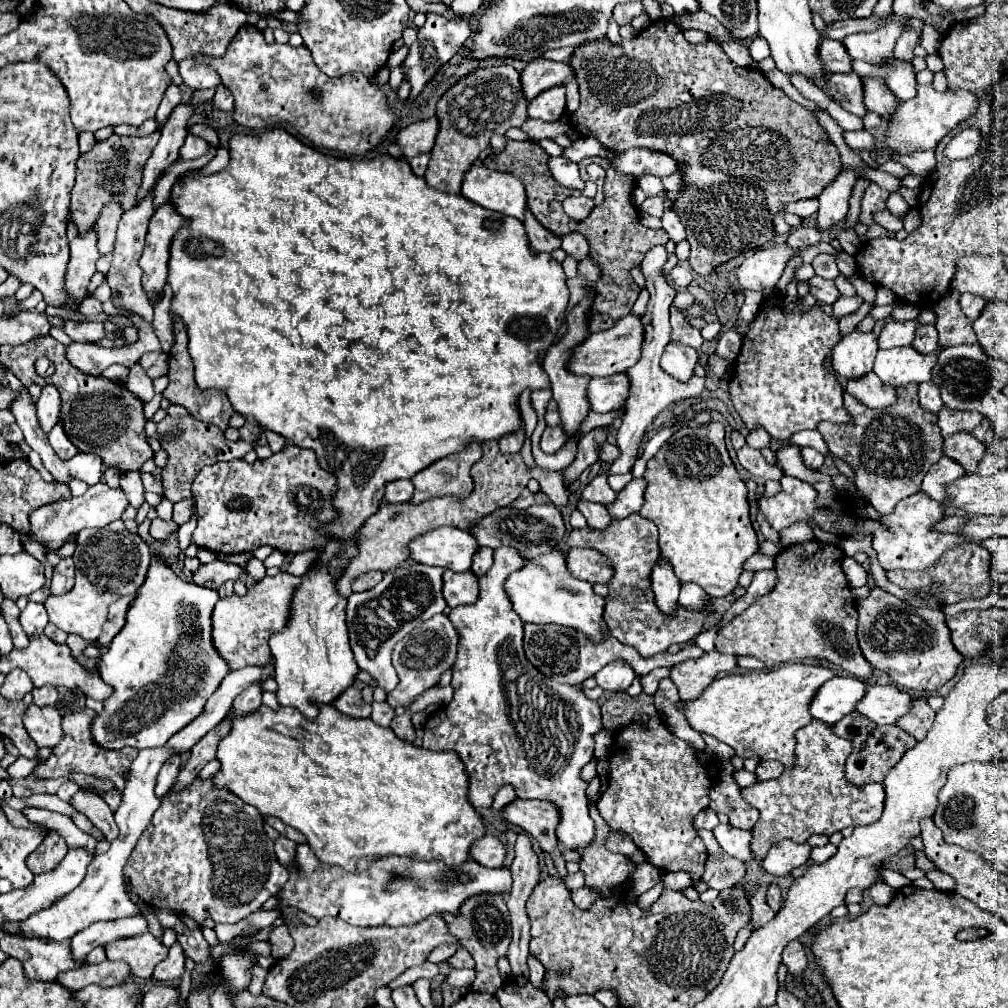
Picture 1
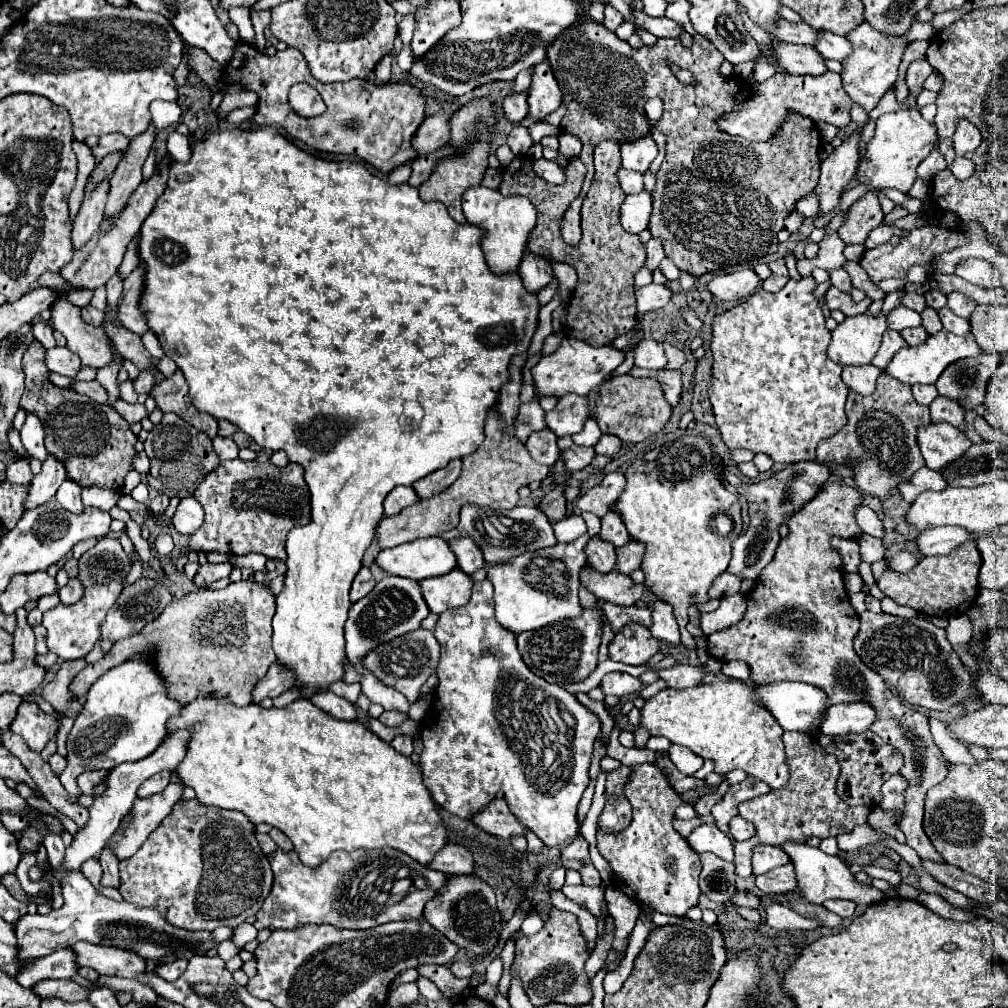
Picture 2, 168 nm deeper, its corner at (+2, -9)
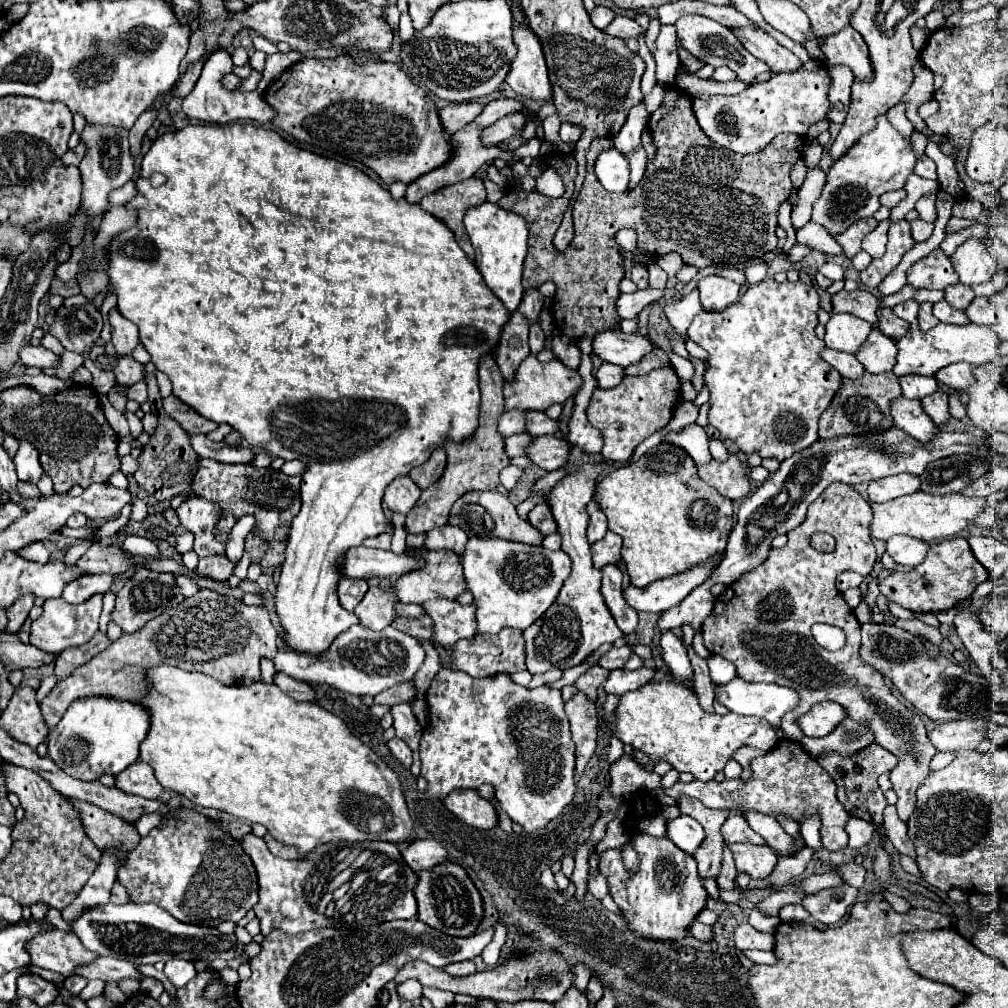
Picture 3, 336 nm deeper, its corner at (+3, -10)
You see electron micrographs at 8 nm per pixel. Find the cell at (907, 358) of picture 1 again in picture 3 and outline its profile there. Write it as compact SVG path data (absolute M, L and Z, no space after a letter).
M906 300L900 302L892 308L892 312L910 322L910 334L906 334L906 338L898 340L898 362L892 368L892 372L896 376L908 376L908 374L920 374L920 376L934 376L938 370L942 370L948 364L954 362L970 362L974 366L982 366L990 360L994 360L996 352L998 352L998 344L1000 338L988 328L988 326L974 326L974 324L966 324L966 326L950 326L950 324L938 324L936 328L922 332L918 328L918 310L920 304L916 300Z

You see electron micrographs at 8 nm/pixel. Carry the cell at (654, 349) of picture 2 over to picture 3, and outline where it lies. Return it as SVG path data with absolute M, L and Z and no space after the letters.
M620 330L598 334L598 338L594 338L594 342L592 342L594 354L598 354L602 360L618 364L622 368L638 364L652 350L654 350L654 346L648 338L636 336L636 334L624 334Z

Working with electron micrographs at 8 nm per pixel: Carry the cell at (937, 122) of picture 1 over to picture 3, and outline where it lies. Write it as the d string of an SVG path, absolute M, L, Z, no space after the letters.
M886 114L876 118L876 128L872 134L866 134L848 150L838 162L832 164L830 174L826 176L826 186L822 196L816 200L812 210L812 220L826 226L830 234L846 230L852 222L872 216L880 208L880 194L904 188L908 176L914 172L916 152L910 138L904 138L888 120Z

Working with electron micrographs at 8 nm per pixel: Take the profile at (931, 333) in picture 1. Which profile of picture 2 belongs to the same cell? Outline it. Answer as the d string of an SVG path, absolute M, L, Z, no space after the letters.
M913 327L913 329L903 329L901 337L907 341L907 345L919 345L927 339L927 333L923 327Z

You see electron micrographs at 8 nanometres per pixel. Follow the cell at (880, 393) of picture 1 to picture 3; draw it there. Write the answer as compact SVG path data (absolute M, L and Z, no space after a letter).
M824 348L822 350L822 358L830 364L830 366L834 366L840 374L842 374L842 378L854 378L854 380L858 380L858 378L862 378L864 376L864 366L856 360L856 356L852 356L852 354L842 354L842 352L836 352L836 350L830 350L830 348Z

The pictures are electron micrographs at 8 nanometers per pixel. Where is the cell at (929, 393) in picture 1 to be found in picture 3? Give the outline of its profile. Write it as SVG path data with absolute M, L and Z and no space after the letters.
M918 374L910 378L900 378L900 386L902 386L904 398L910 398L910 400L922 400L924 396L930 396L940 390L936 378L922 378Z

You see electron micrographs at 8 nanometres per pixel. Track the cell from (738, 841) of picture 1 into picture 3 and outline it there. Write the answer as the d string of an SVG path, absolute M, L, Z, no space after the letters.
M680 816L670 820L666 836L674 840L678 848L684 850L686 854L694 854L700 848L700 844L706 840L704 828L690 816Z

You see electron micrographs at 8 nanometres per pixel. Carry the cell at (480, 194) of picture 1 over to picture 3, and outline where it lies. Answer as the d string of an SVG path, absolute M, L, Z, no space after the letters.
M482 202L466 210L464 226L470 242L476 250L476 266L488 284L488 288L504 302L504 306L514 312L522 300L522 264L528 254L528 222L510 210L500 208L492 202Z

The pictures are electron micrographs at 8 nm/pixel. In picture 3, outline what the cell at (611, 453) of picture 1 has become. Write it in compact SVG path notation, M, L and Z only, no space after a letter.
M554 436L536 438L534 446L530 446L530 450L528 450L528 458L536 466L540 466L548 472L564 468L570 460L570 454L572 454L572 446L566 440L558 440Z

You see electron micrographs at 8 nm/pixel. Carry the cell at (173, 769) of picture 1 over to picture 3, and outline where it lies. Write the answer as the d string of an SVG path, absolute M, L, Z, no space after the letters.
M140 760L134 762L134 766L128 766L126 772L120 772L116 776L116 788L120 788L126 794L136 794L142 798L158 798L162 792L154 768L146 766Z

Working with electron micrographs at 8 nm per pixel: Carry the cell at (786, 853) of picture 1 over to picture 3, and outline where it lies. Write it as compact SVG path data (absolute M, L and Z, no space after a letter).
M730 844L730 850L734 852L736 868L740 872L748 872L754 880L768 876L778 858L776 852L770 846L754 846L754 844Z

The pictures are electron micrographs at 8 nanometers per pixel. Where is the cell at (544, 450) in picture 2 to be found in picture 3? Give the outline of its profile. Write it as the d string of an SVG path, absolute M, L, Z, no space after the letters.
M514 434L506 438L506 454L510 454L510 458L516 456L526 456L528 446L534 442L534 436L530 434Z

